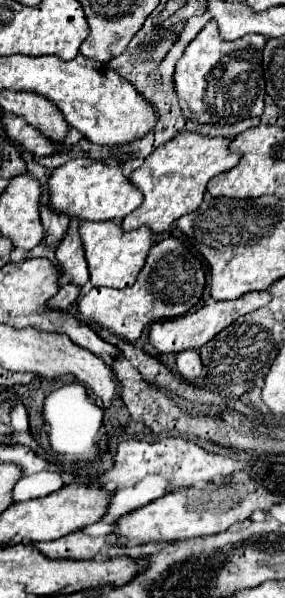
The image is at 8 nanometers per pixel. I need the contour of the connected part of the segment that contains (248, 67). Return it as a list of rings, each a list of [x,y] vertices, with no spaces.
[[[210,19],[176,63],[174,85],[184,115],[196,123],[238,123],[248,117],[258,117],[264,111],[266,95],[262,73],[264,43],[264,35],[244,35],[236,41],[224,41],[216,21]]]

